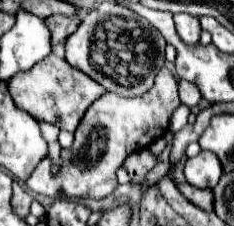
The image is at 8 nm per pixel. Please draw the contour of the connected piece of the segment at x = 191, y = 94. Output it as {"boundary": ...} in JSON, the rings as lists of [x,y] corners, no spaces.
{"boundary":[[[183,79],[178,81],[178,94],[181,103],[190,108],[196,106],[202,98],[197,86]]]}

